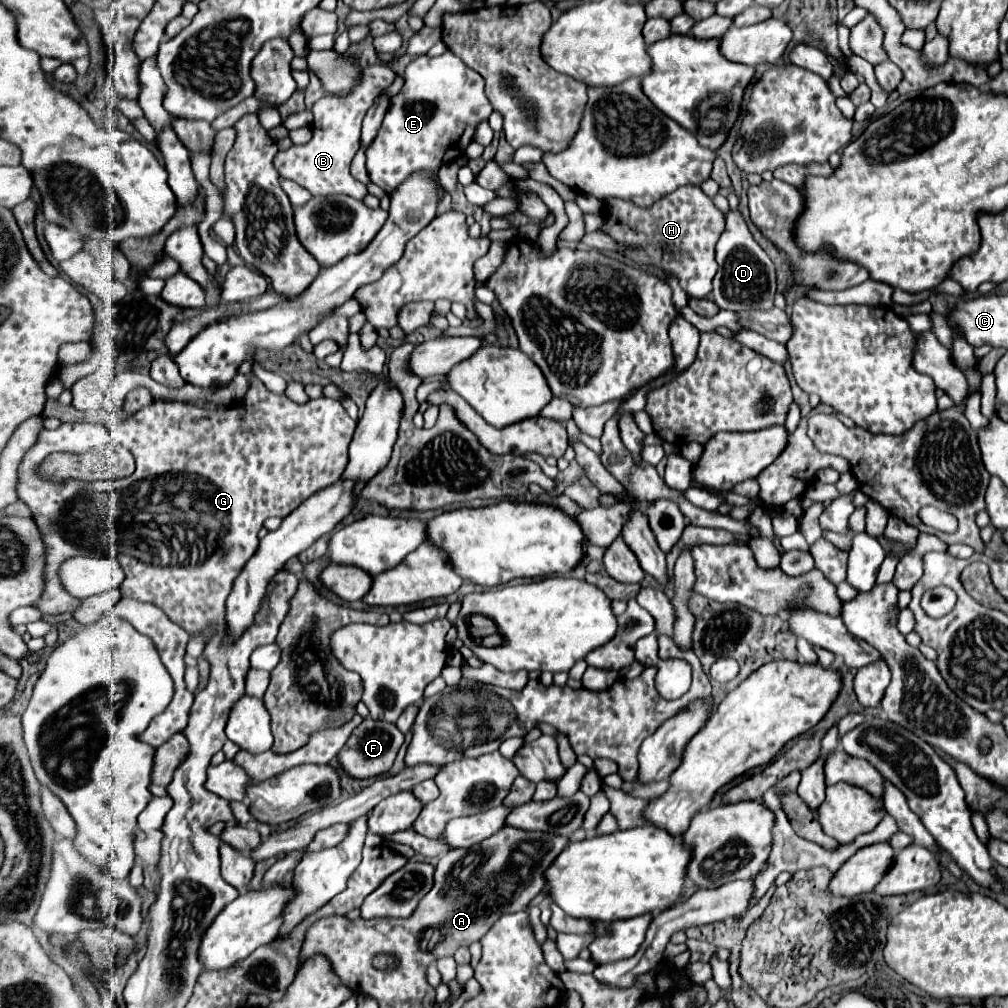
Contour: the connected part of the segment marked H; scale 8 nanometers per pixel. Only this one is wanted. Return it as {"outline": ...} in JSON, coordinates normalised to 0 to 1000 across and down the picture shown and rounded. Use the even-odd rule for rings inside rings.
{"outline":[[[680,184],[664,195],[656,195],[644,207],[636,207],[626,199],[598,199],[600,221],[594,229],[602,231],[610,241],[620,243],[618,253],[634,263],[646,263],[658,271],[672,275],[676,287],[684,295],[697,297],[705,289],[705,279],[711,271],[709,243],[719,227],[719,213],[709,205],[707,197],[701,195],[695,186]],[[666,255],[666,257],[662,257]]]}

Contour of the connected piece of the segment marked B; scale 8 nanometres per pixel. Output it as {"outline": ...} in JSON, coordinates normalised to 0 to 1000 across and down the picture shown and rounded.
{"outline":[[[368,64],[360,70],[360,80],[354,88],[348,88],[346,96],[334,98],[333,95],[323,94],[311,103],[309,111],[312,115],[311,136],[303,144],[289,144],[285,150],[277,150],[271,158],[273,168],[281,178],[289,178],[303,186],[309,193],[348,193],[352,197],[360,197],[364,193],[364,186],[354,180],[346,166],[356,150],[358,136],[358,120],[364,108],[370,104],[374,94],[390,82],[390,70],[384,64]]]}

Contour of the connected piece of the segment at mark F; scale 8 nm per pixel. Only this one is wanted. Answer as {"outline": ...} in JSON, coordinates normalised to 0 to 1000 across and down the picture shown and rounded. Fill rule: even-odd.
{"outline":[[[360,713],[360,717],[350,725],[344,739],[336,745],[336,759],[342,767],[346,767],[350,773],[364,773],[374,771],[380,767],[386,767],[392,749],[396,741],[400,739],[400,727],[394,723],[392,717],[386,715],[374,715],[374,713]]]}

